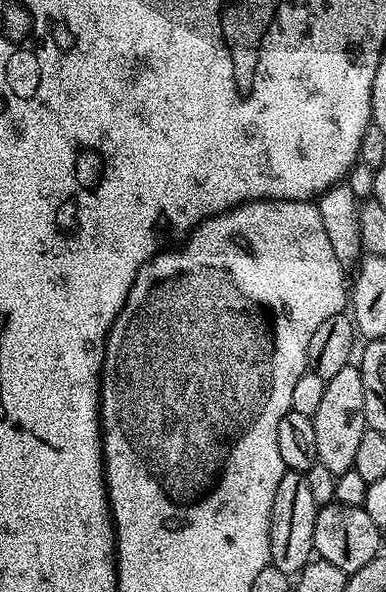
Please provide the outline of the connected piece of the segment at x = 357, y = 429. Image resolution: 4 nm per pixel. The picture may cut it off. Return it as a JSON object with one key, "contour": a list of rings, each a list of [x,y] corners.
{"contour":[[[358,364],[341,367],[341,371],[337,371],[337,375],[326,383],[325,395],[321,395],[321,404],[317,406],[313,418],[313,435],[317,435],[317,464],[325,467],[334,477],[340,477],[345,471],[355,468],[361,435],[369,427]]]}

